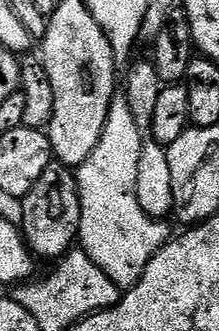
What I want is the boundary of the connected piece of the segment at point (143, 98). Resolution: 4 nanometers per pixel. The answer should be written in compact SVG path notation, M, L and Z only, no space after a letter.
M145 58L130 68L127 74L127 89L123 92L128 99L131 114L136 119L136 126L139 127L139 132L143 137L136 178L136 197L139 198L139 206L142 206L143 212L153 219L166 219L174 208L171 164L167 159L168 149L154 137L155 109L162 87L156 65L150 59Z

